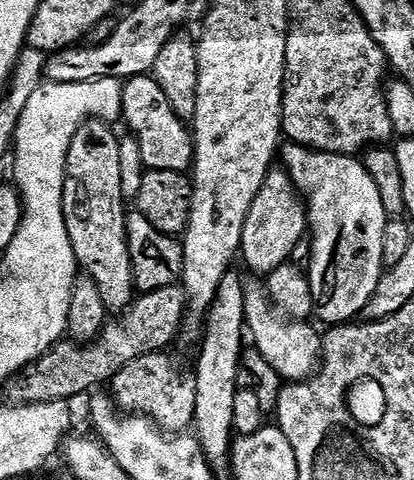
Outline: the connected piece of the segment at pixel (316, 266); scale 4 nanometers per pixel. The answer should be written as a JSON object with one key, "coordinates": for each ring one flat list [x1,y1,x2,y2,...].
{"coordinates":[[287,141,281,147,281,163,294,183,295,190,305,193,307,226,312,237,309,278,315,302,314,318,319,318,326,325,346,324,362,316,365,305,375,296,379,278,385,270,381,241,385,237,385,225,389,216,385,205,381,205,381,193,377,193,377,184,373,182,373,177,369,177,363,162,354,155,313,151,310,147]]}

